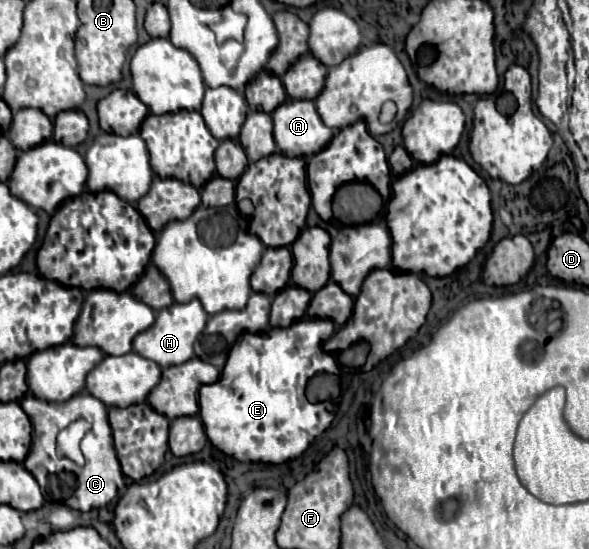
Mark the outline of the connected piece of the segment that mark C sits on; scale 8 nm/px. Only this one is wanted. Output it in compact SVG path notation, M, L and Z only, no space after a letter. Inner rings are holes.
M80 392L68 402L44 402L28 394L20 404L24 412L30 416L34 428L32 448L24 460L24 466L38 480L44 498L48 502L64 504L80 512L108 506L118 496L118 486L122 486L124 482L124 474L120 470L120 462L116 458L116 450L112 442L112 430L108 424L108 408L88 392ZM78 418L84 418L92 424L90 432L84 436L86 464L82 468L72 460L64 460L56 456L56 434Z

